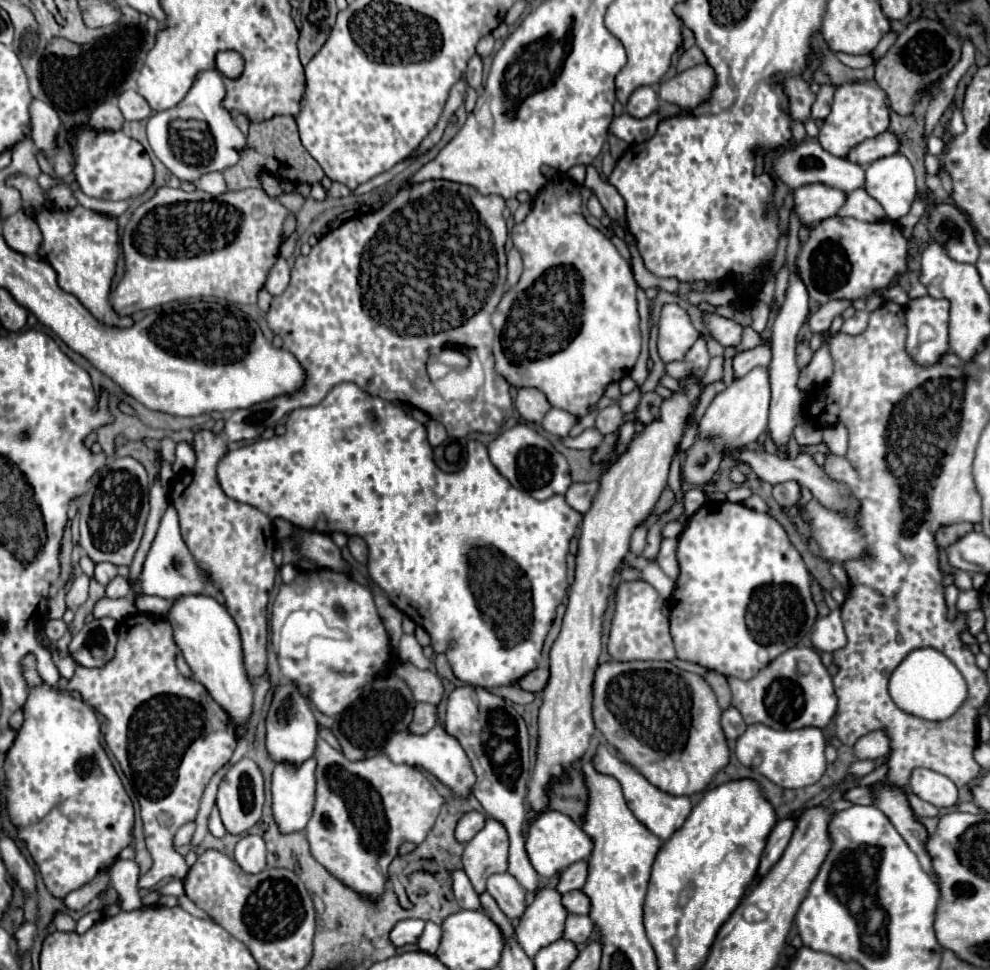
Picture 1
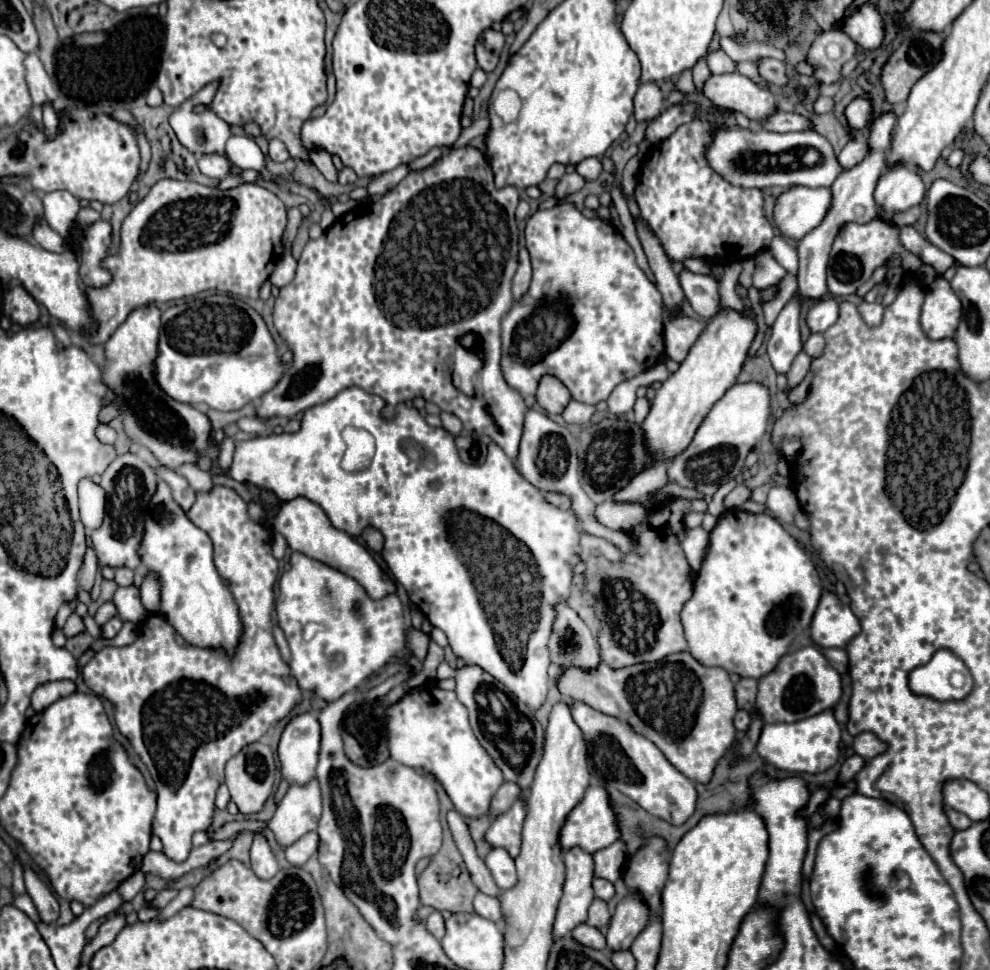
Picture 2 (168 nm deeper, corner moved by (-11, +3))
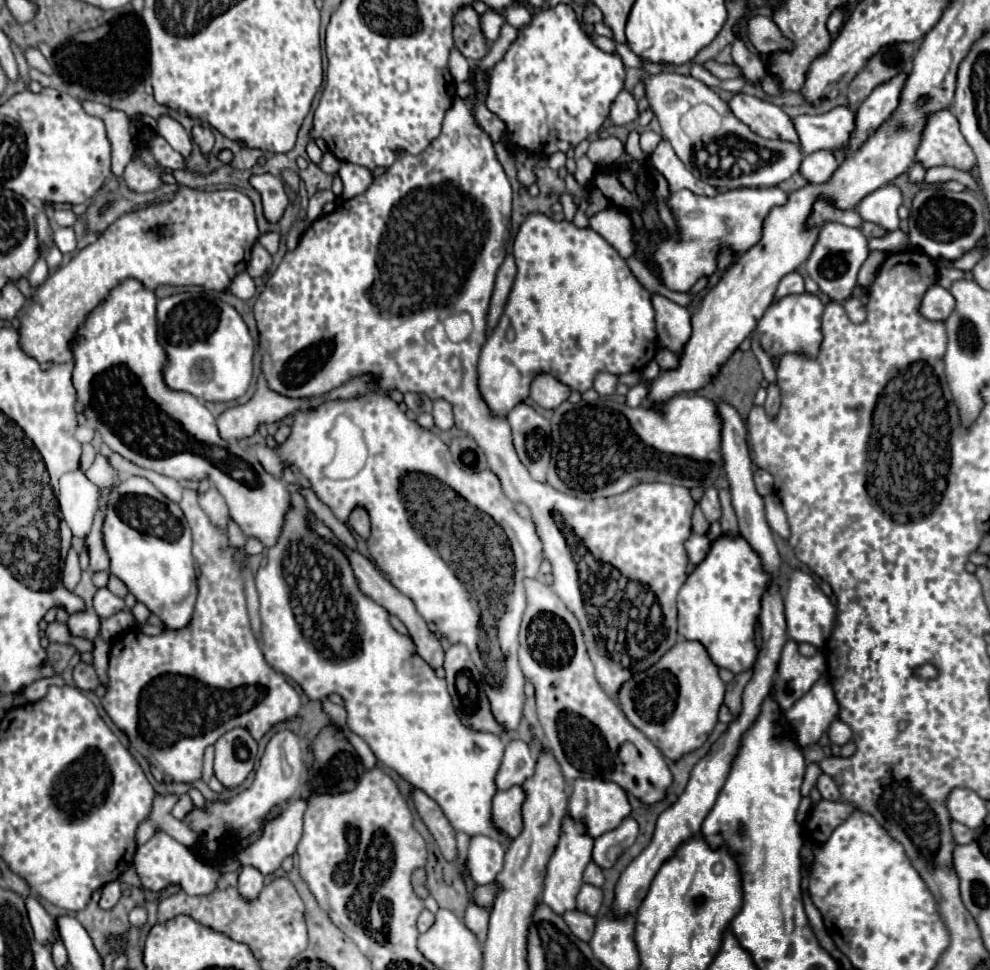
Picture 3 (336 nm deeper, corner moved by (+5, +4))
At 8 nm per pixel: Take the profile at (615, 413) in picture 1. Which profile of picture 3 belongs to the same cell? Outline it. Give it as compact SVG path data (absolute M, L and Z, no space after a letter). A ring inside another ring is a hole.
M600 373L600 375L596 375L596 379L594 379L594 389L596 389L602 397L608 397L608 395L614 395L616 383L618 383L618 377L616 377L616 375Z

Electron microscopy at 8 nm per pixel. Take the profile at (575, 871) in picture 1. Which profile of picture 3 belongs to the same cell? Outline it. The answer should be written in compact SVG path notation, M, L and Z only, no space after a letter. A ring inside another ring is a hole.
M626 817L616 829L612 829L596 839L592 859L602 869L608 869L636 841L636 837L638 837L638 823L634 817Z

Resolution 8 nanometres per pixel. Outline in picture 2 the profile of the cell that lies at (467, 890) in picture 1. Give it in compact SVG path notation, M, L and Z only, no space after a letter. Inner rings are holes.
M478 892L474 896L474 912L484 916L484 918L490 918L492 922L500 922L502 920L502 910L500 910L500 902L492 896L486 896L482 892Z

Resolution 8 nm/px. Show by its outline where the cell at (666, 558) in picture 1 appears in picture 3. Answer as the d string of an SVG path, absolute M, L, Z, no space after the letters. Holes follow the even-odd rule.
M692 533L690 539L686 541L686 551L690 555L690 563L696 563L696 565L702 563L706 553L708 553L708 549L710 549L710 539L706 535Z

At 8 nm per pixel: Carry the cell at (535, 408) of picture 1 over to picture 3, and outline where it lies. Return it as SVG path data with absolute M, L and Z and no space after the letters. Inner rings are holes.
M542 373L532 381L530 397L534 403L538 403L544 409L556 409L562 401L570 397L570 387L560 383L556 377Z

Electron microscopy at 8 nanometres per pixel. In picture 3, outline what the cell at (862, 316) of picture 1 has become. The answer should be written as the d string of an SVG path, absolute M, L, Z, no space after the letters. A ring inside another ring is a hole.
M850 297L844 301L844 309L848 313L848 317L852 319L852 323L862 323L866 319L866 307L862 305L860 299L856 297Z

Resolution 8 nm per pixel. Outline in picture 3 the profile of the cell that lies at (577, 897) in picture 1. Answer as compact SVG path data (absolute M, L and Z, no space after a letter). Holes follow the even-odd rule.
M588 863L586 871L584 871L584 881L590 883L590 885L596 885L596 887L602 887L604 883L604 875L602 875L602 869L596 867L596 863Z

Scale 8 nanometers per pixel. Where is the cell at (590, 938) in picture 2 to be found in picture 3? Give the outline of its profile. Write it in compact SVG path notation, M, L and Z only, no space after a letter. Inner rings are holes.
M574 909L574 911L566 911L566 913L564 913L564 921L568 923L570 931L572 931L578 939L582 939L582 941L590 941L590 939L592 939L594 925L596 925L596 919L594 919L592 915Z

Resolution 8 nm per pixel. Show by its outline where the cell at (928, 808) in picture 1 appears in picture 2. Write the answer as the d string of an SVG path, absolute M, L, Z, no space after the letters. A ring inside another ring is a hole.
M946 808L946 816L948 816L950 824L954 826L954 830L964 830L964 828L968 828L972 824L972 820L968 816L964 816L962 812L956 812L952 808Z

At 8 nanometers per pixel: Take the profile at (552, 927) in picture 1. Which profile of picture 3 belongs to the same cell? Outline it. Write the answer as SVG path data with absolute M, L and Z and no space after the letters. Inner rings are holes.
M564 815L562 819L562 831L560 841L554 847L554 853L550 855L550 861L546 865L546 877L544 877L544 903L552 907L558 915L564 911L576 909L576 895L582 887L582 873L586 865L592 861L592 843L594 839L588 835L588 829L582 821L572 819L570 815Z

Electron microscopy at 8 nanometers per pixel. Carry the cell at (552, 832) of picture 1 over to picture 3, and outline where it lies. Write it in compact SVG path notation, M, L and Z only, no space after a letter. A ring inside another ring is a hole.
M576 779L572 783L572 789L574 793L570 795L570 801L568 801L568 813L574 819L584 821L588 827L588 833L594 839L616 829L622 823L622 819L628 817L632 811L628 795L618 783L604 783L604 779Z

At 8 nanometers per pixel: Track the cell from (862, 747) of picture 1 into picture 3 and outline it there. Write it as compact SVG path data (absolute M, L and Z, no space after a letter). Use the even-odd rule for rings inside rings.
M836 719L836 721L828 727L828 737L830 737L832 743L844 745L844 743L848 743L848 741L852 739L852 729L850 729L846 723L842 723L840 719Z

